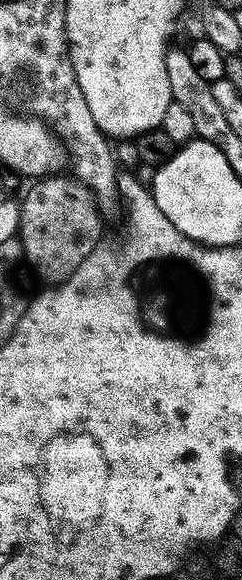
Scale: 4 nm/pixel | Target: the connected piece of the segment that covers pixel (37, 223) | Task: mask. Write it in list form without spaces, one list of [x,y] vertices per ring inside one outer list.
[[[46,176],[36,179],[34,184],[19,202],[19,231],[17,233],[23,248],[24,259],[49,286],[58,286],[75,272],[77,266],[92,253],[102,241],[101,232],[105,228],[90,189],[79,181],[61,176]]]

